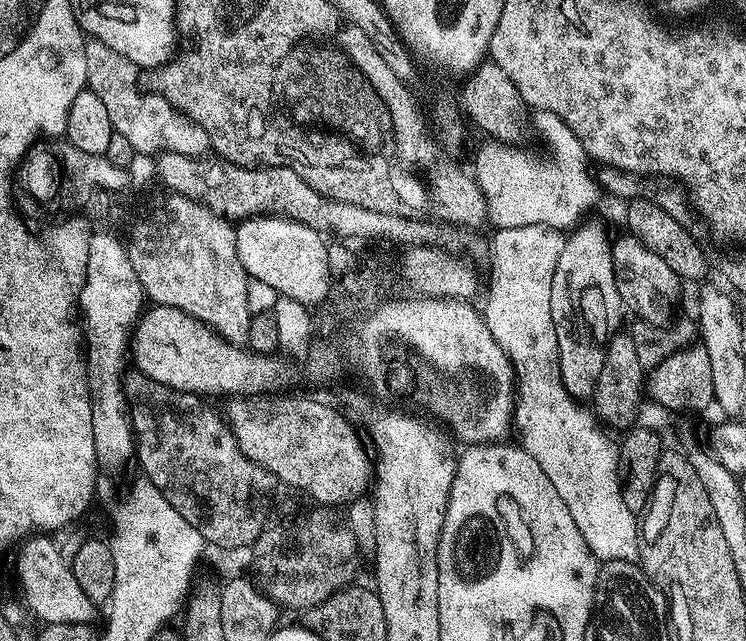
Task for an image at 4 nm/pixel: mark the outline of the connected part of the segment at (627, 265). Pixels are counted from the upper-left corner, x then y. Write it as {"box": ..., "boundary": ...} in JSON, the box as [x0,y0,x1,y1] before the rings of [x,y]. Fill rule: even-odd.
{"box":[612,234,680,325],"boundary":[[[630,234],[623,235],[612,240],[612,265],[616,275],[616,289],[627,311],[629,308],[636,318],[649,325],[659,325],[669,319],[667,316],[675,310],[676,303],[680,300],[680,275],[670,270],[670,266],[666,266],[666,261],[658,258],[654,250],[646,250],[646,246],[638,242],[638,238]]]}

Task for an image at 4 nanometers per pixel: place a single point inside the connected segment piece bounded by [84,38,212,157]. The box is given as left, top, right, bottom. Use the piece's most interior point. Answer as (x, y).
(150, 124)

